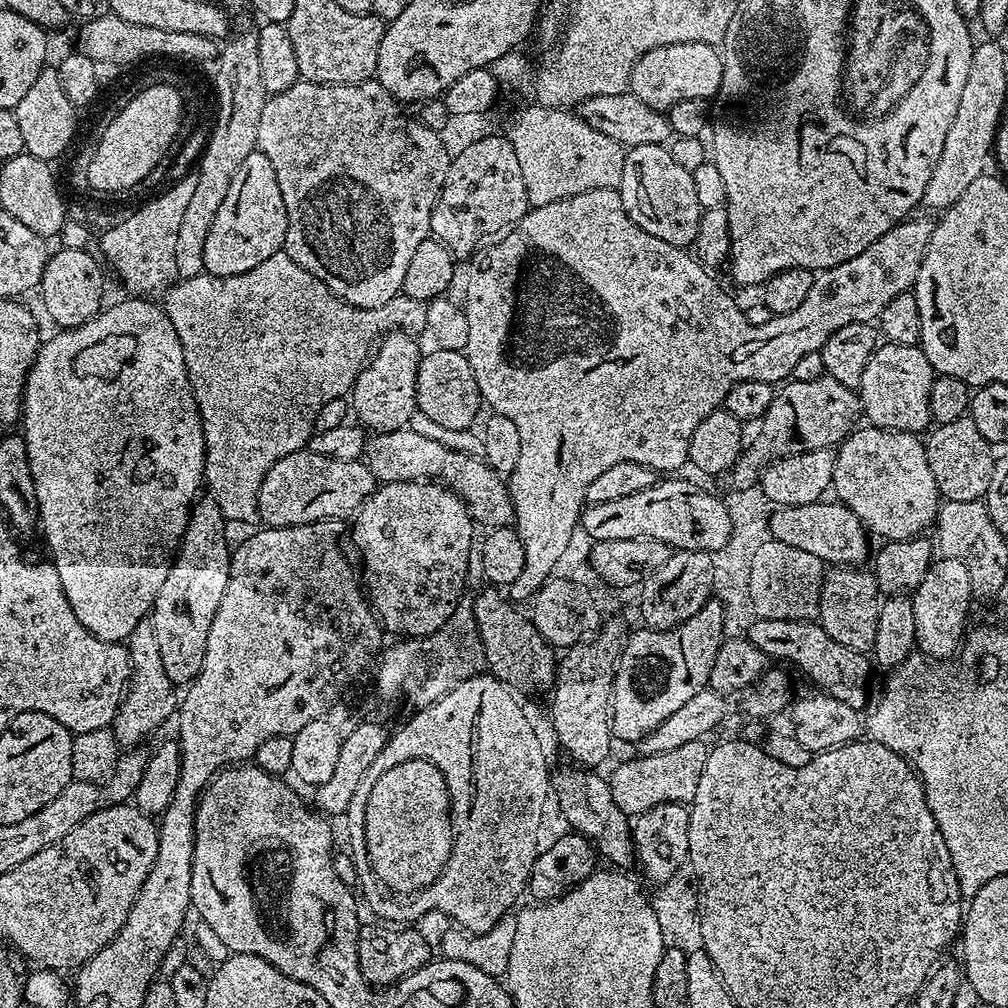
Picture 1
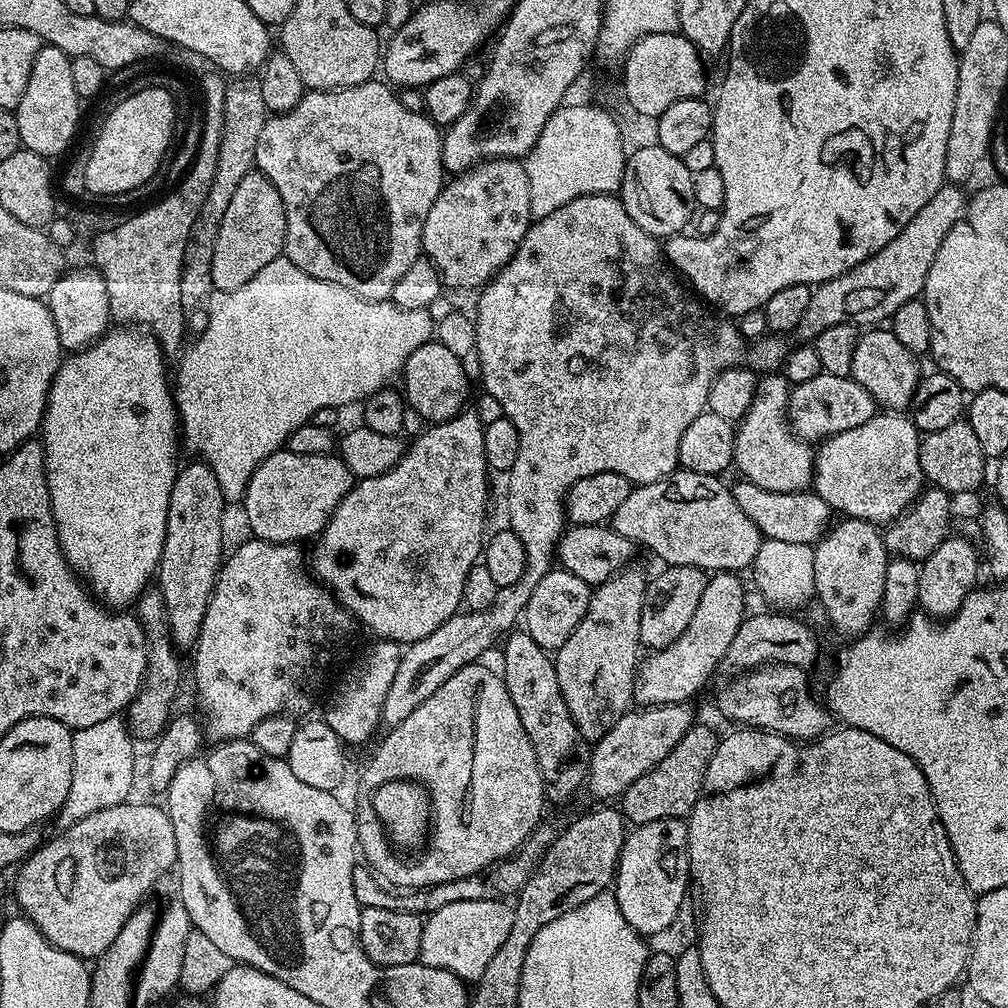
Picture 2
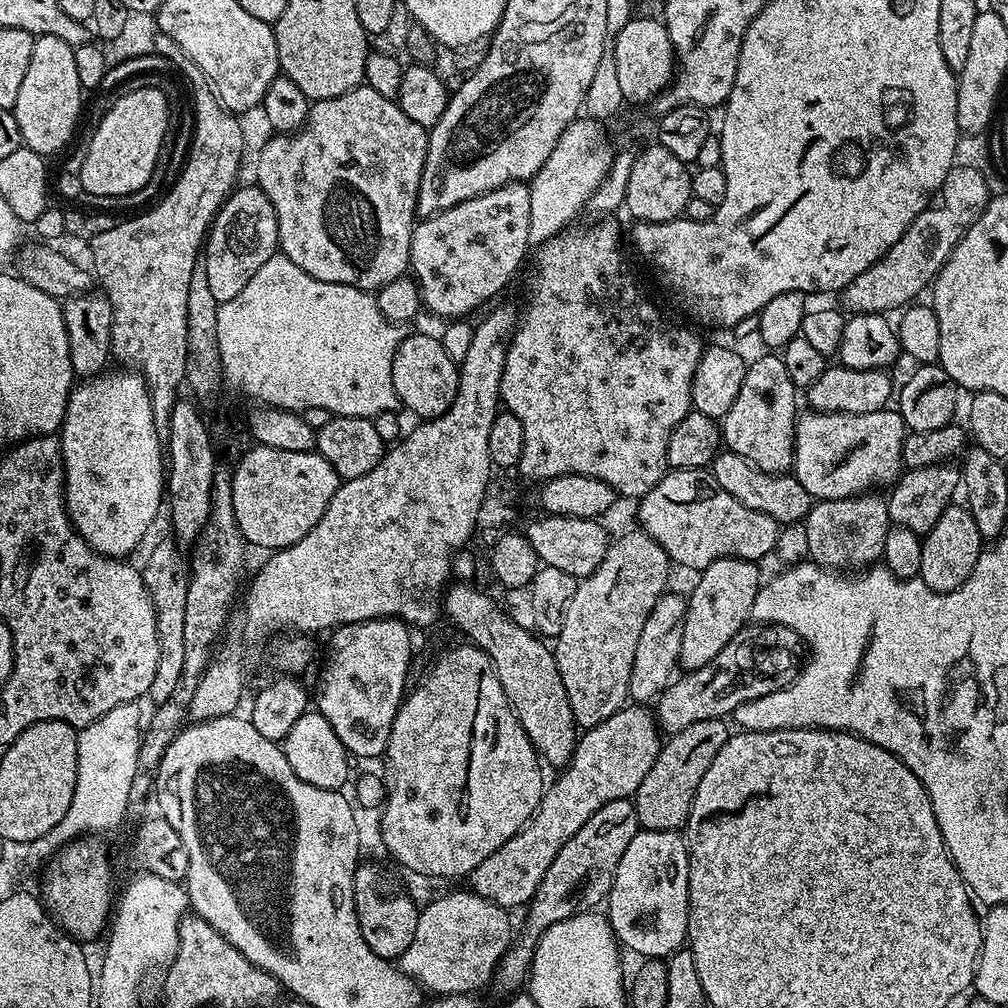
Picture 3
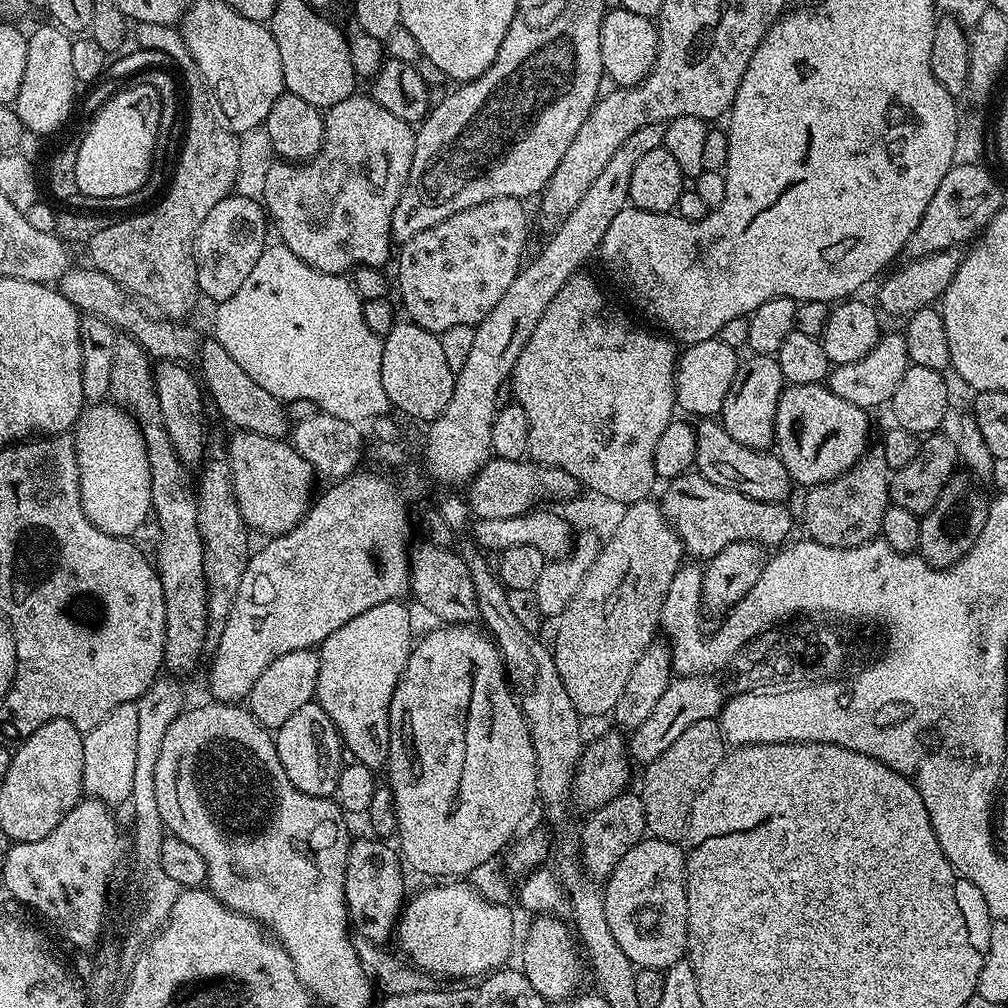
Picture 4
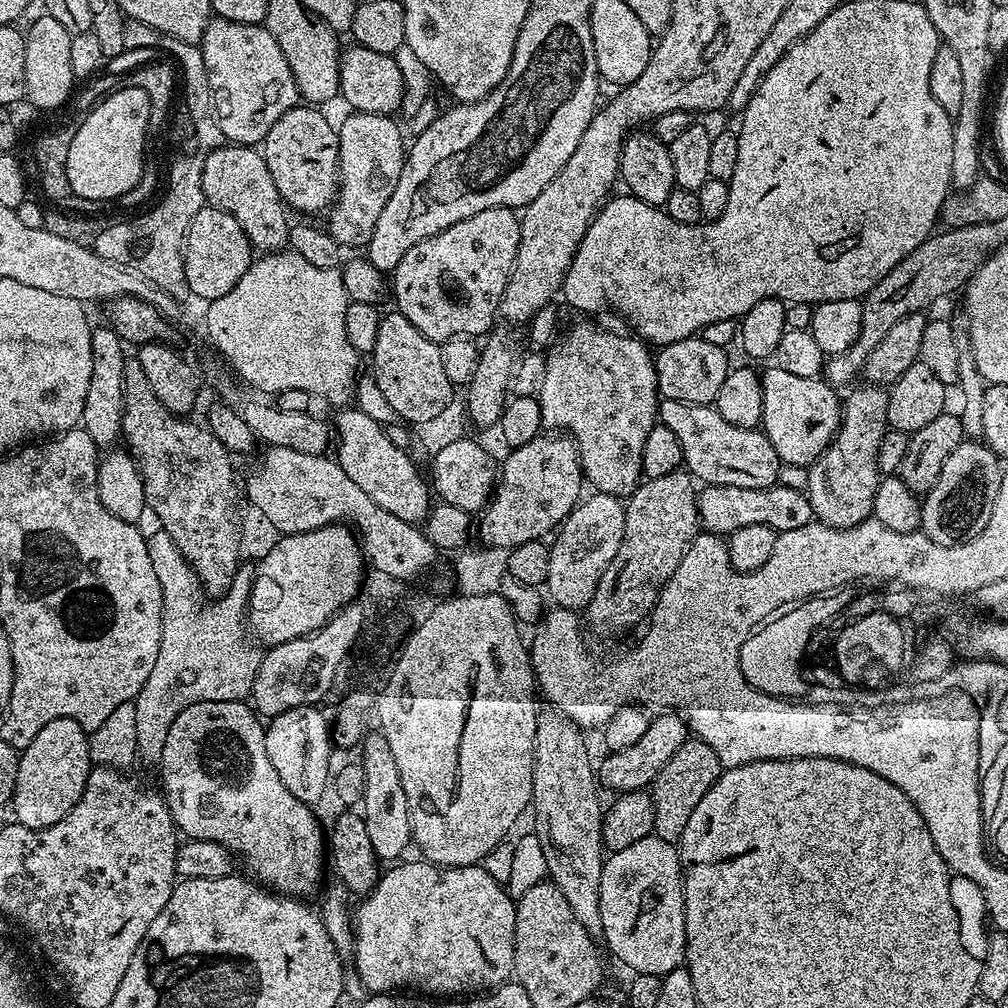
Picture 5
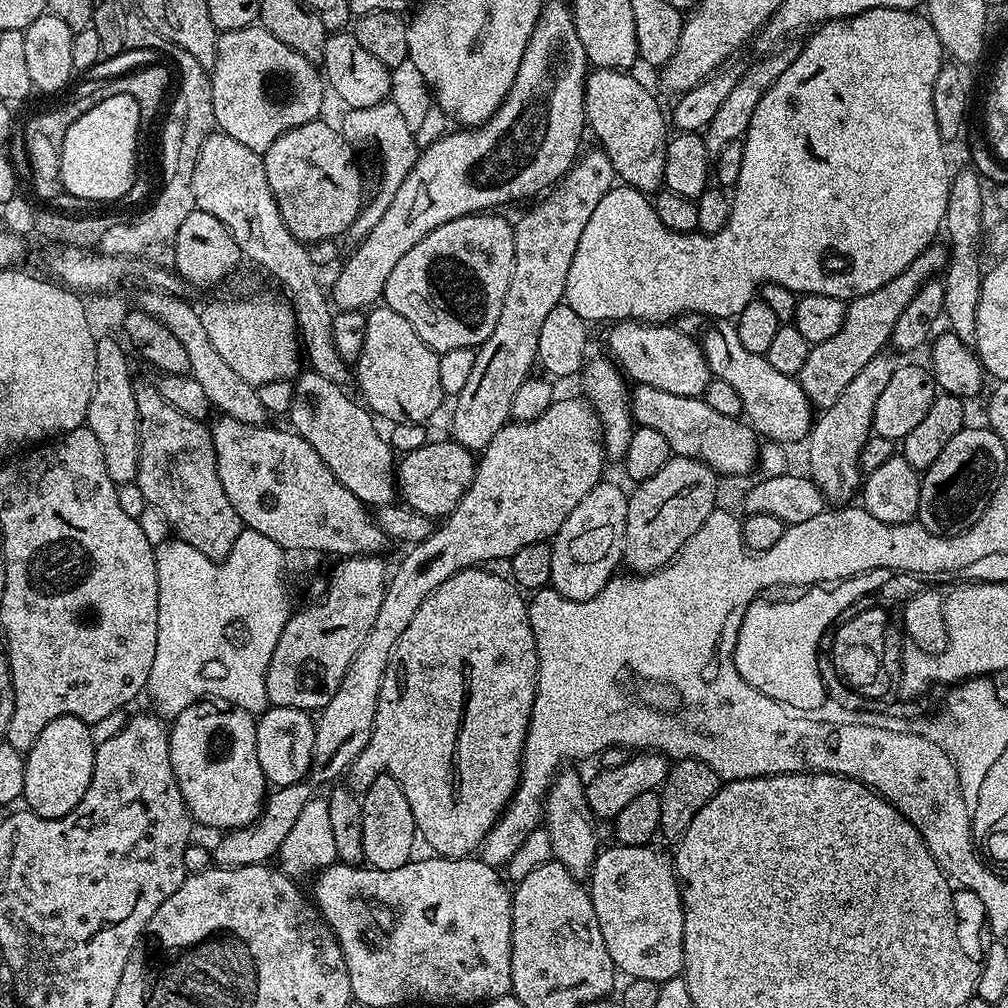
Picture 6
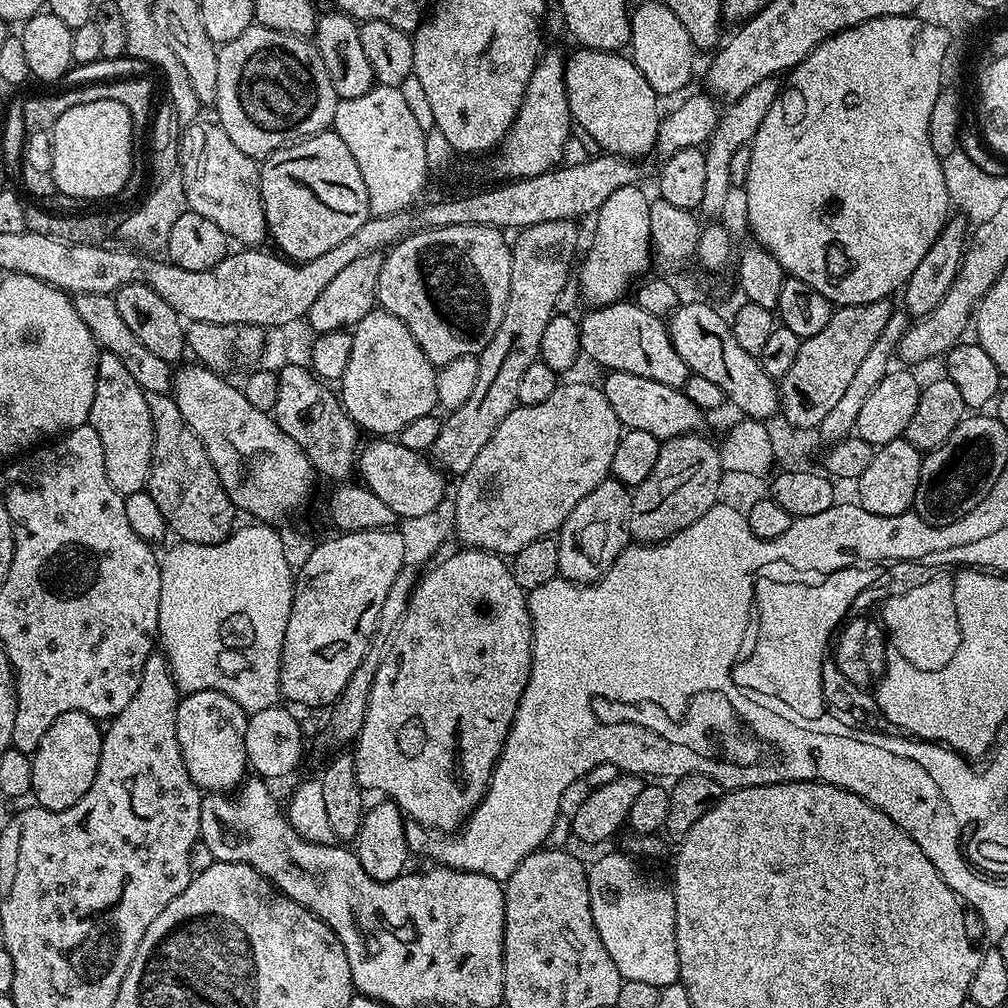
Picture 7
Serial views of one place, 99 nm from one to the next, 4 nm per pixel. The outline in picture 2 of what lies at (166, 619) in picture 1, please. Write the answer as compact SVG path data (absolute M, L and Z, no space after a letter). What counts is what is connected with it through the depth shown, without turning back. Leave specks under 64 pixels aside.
M203 462L195 463L188 464L185 468L183 465L176 473L176 481L170 492L166 538L162 546L162 558L156 575L156 582L159 582L158 590L163 594L163 601L166 602L172 641L178 648L193 647L200 636L205 608L212 597L216 577L220 574L220 565L226 559L226 548L224 552L224 507L226 507L226 501L218 486L218 478L214 478L208 465Z

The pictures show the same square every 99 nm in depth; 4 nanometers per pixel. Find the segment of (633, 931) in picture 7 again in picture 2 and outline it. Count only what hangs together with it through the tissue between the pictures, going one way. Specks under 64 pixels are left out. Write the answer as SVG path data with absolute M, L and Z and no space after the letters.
M667 816L658 822L646 822L633 827L624 837L620 851L620 863L614 877L614 895L622 910L622 918L634 926L634 930L645 938L664 932L676 920L684 895L690 892L690 873L688 871L688 825L683 819Z

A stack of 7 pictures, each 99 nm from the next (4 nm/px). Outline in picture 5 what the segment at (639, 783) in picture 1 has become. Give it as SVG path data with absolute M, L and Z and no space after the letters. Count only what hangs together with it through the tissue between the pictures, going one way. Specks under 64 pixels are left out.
M689 738L676 751L674 758L662 766L658 778L650 785L652 801L654 802L654 826L652 831L655 836L666 842L679 845L682 830L686 830L686 822L690 822L690 814L694 814L694 806L702 802L702 794L714 786L720 777L722 765L718 754L706 746L706 742Z

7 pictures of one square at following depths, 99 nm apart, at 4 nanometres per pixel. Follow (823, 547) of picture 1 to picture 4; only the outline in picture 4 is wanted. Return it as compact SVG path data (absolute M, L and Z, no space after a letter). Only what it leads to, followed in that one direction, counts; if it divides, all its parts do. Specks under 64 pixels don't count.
M704 418L695 425L696 430L696 463L695 471L714 482L714 486L726 486L754 498L758 502L784 502L789 498L794 482L782 466L779 456L768 450L742 446L734 442L730 434L715 419Z

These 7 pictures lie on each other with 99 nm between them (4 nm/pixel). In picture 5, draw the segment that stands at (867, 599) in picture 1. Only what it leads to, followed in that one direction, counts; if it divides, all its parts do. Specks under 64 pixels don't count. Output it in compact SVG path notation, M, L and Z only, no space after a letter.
M864 382L861 385L861 388L853 387L853 392L843 397L838 430L832 435L827 450L807 465L806 495L812 514L828 528L849 528L869 519L874 494L882 479L878 470L878 446L890 431L888 393L878 384Z

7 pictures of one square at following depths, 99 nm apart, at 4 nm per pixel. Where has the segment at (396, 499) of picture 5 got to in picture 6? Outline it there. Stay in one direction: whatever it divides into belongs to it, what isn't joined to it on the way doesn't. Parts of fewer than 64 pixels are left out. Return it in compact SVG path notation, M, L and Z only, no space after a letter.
M301 371L294 383L294 402L286 417L291 431L314 446L314 454L330 466L330 474L334 474L334 478L354 494L354 498L369 506L393 503L398 496L397 461L385 433L376 429L377 421L372 413L359 399L351 400L343 387L314 371Z

